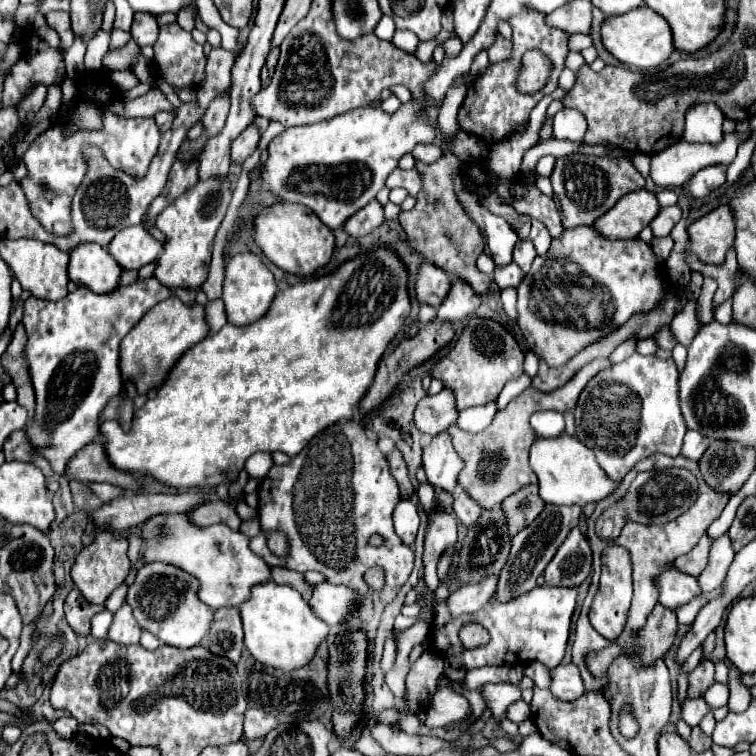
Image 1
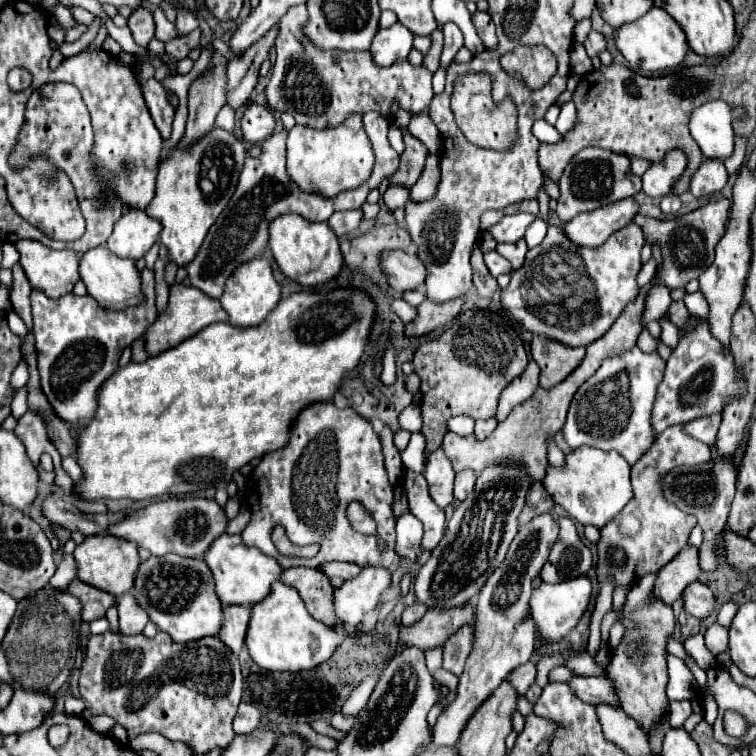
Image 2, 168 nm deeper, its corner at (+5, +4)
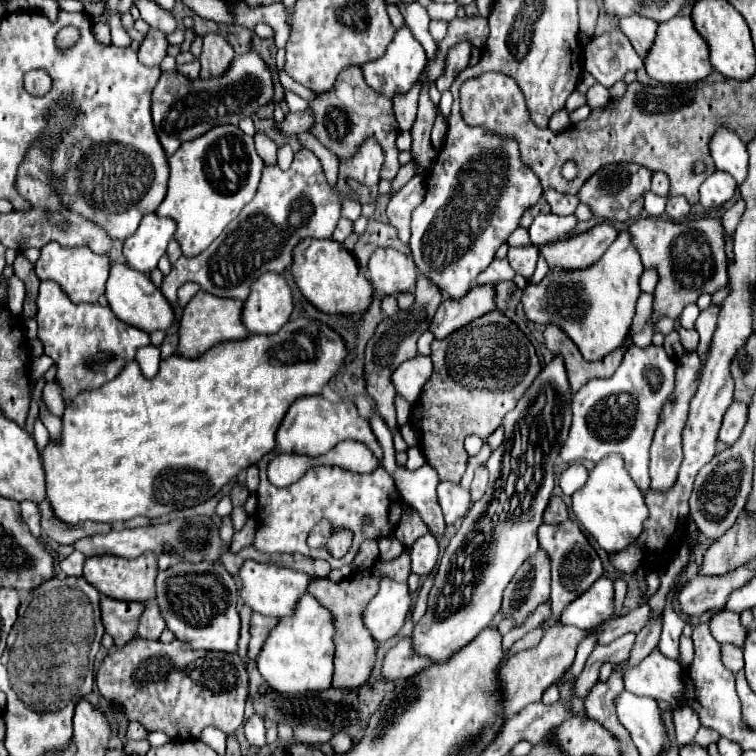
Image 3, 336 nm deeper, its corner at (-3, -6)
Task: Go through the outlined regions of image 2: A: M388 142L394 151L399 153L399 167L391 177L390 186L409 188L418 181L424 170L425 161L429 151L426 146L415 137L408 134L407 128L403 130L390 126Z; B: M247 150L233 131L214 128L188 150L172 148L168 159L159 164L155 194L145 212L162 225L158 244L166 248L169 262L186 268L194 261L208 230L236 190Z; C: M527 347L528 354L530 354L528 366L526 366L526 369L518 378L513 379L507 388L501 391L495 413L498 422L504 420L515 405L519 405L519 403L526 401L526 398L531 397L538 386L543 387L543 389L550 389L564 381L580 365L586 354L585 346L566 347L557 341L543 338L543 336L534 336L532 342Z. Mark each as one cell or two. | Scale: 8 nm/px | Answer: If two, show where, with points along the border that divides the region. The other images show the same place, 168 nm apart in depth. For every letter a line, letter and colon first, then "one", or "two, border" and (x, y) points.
A: two, border (402, 130), (404, 150), (399, 156)
B: one
C: two, border (530, 357), (539, 368), (539, 385)

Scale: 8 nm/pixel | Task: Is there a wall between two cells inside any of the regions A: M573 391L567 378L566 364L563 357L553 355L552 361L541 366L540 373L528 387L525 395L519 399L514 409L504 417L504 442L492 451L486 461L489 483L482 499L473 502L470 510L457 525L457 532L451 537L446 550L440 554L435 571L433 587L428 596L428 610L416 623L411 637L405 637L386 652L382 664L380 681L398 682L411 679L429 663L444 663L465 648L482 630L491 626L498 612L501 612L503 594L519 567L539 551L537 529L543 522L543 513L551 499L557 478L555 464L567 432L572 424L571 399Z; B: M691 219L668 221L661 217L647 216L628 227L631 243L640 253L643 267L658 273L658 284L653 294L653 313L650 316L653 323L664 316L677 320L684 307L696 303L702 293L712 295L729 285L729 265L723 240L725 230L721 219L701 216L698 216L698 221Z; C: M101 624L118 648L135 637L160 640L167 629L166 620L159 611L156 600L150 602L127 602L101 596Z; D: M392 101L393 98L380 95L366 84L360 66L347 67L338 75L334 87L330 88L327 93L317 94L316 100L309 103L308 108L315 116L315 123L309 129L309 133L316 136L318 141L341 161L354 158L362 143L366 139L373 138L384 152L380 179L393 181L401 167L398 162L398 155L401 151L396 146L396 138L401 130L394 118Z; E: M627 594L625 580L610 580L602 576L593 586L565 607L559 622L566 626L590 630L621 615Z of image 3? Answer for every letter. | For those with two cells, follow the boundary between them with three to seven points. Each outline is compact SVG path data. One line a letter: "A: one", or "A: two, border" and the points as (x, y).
A: two, border (410, 638), (411, 648), (430, 662)
B: one
C: two, border (146, 602), (138, 620), (137, 635)
D: one
E: two, border (613, 582), (613, 600), (613, 617)

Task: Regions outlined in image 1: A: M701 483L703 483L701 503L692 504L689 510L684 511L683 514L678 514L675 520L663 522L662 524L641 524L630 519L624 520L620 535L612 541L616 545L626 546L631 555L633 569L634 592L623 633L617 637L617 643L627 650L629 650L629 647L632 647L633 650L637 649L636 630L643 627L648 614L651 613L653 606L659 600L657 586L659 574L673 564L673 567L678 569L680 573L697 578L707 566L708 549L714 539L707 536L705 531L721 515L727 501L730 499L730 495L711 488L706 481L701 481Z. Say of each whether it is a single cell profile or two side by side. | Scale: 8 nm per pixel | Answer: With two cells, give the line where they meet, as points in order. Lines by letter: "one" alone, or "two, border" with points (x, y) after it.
A: two, border (704, 533), (688, 552), (680, 555), (673, 563)

